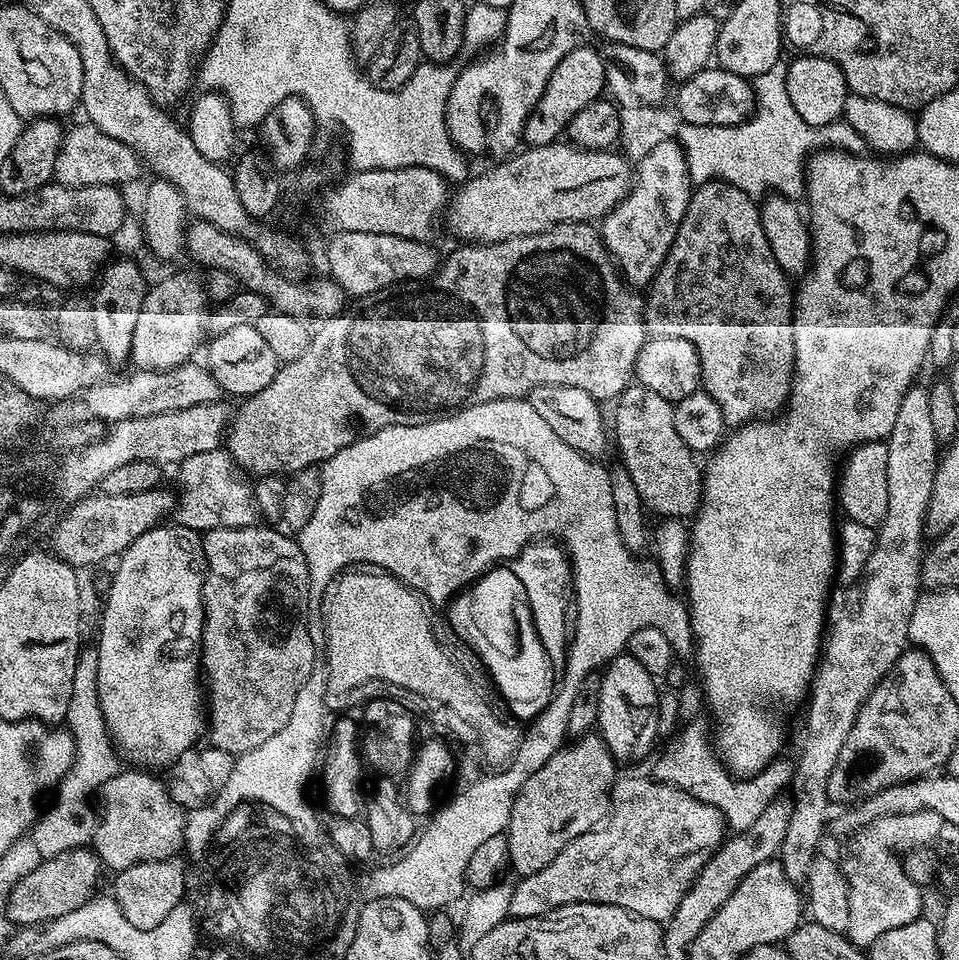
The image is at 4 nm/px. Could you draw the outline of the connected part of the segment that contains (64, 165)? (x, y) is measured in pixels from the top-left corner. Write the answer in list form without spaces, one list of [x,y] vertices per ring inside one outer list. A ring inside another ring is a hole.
[[[91,122],[83,123],[65,131],[60,153],[54,162],[55,183],[64,184],[67,188],[81,188],[103,184],[123,186],[131,180],[141,179],[142,161],[135,150],[118,142],[118,138],[110,138],[110,134],[102,134],[102,130],[98,130],[98,126]]]

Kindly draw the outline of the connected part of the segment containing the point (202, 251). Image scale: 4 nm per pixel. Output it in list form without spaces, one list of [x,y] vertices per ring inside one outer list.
[[[193,219],[184,230],[184,248],[186,256],[193,260],[196,264],[201,264],[204,270],[215,270],[225,272],[236,279],[237,285],[241,289],[249,292],[256,292],[263,300],[268,301],[269,305],[275,311],[290,314],[291,316],[299,316],[307,318],[307,316],[320,316],[319,319],[325,320],[331,316],[339,315],[346,306],[347,295],[342,287],[330,278],[325,280],[312,280],[310,282],[291,282],[291,277],[280,272],[277,268],[272,267],[267,260],[262,258],[262,254],[258,254],[255,247],[246,240],[241,240],[238,236],[231,236],[226,230],[218,230],[218,226],[210,226],[210,222],[205,220]]]

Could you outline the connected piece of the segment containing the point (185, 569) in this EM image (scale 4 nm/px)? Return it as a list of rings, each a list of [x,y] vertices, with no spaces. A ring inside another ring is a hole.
[[[173,523],[172,528],[157,526],[146,534],[142,534],[129,548],[120,553],[116,573],[112,576],[112,585],[108,588],[108,601],[104,604],[104,617],[100,620],[100,644],[95,645],[98,656],[98,698],[101,702],[105,726],[112,743],[118,749],[119,755],[126,761],[133,760],[136,766],[152,766],[148,764],[171,765],[184,752],[195,749],[201,743],[198,726],[206,726],[206,694],[202,689],[202,657],[200,655],[200,639],[204,629],[204,550],[201,544],[201,533],[193,528],[184,528]]]

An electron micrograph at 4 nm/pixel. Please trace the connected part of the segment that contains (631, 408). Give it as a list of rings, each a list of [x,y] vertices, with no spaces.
[[[633,382],[622,395],[616,397],[614,407],[614,444],[620,447],[620,456],[624,459],[621,460],[622,467],[630,474],[645,509],[649,513],[657,512],[660,518],[695,517],[700,506],[702,468],[692,461],[692,449],[682,442],[682,438],[678,438],[678,430],[674,430],[673,401]]]

